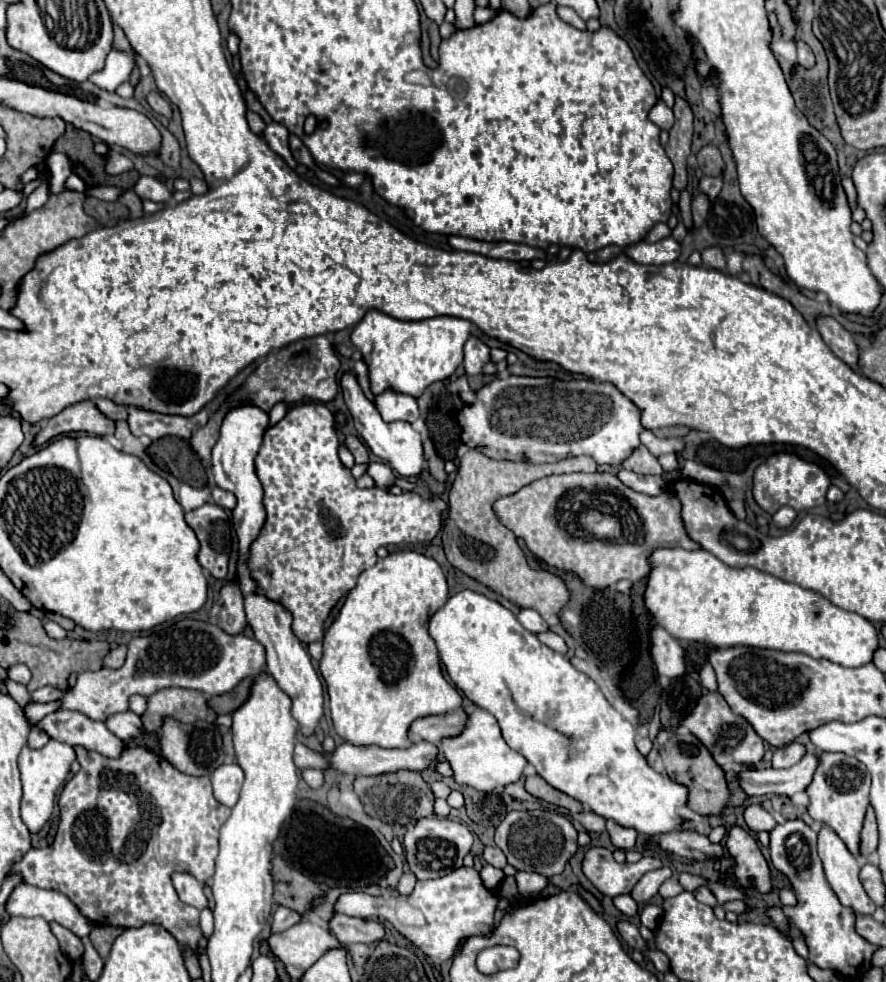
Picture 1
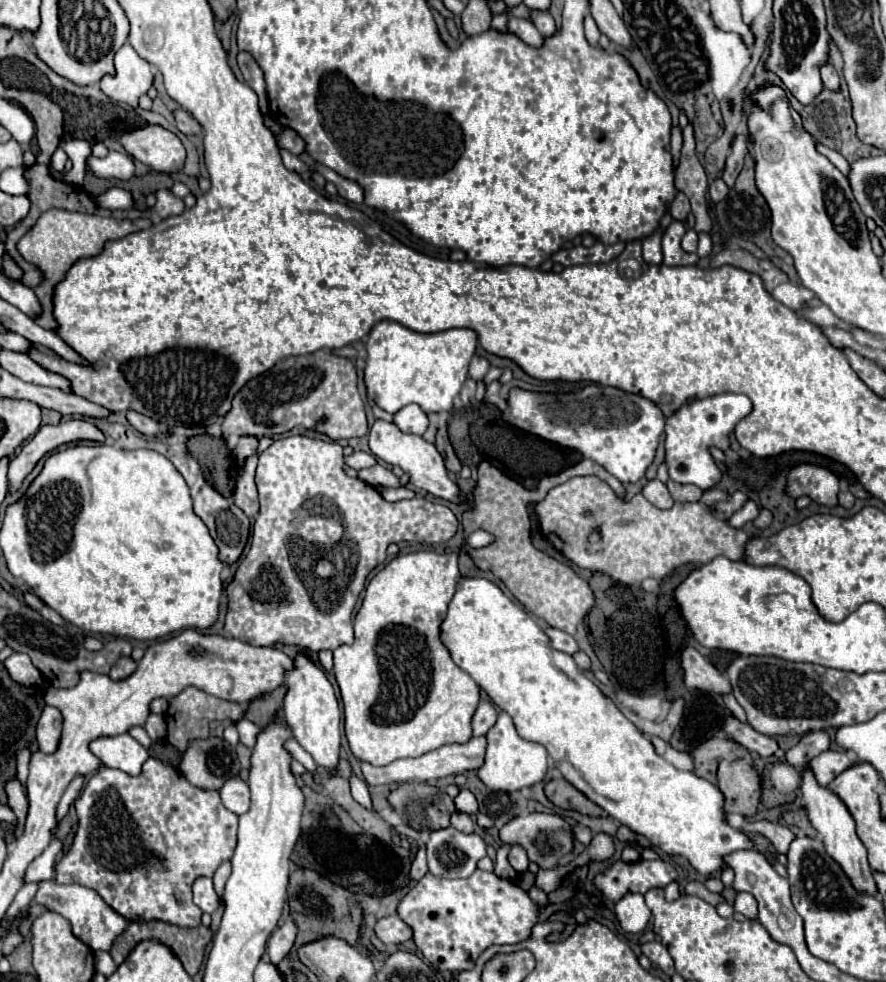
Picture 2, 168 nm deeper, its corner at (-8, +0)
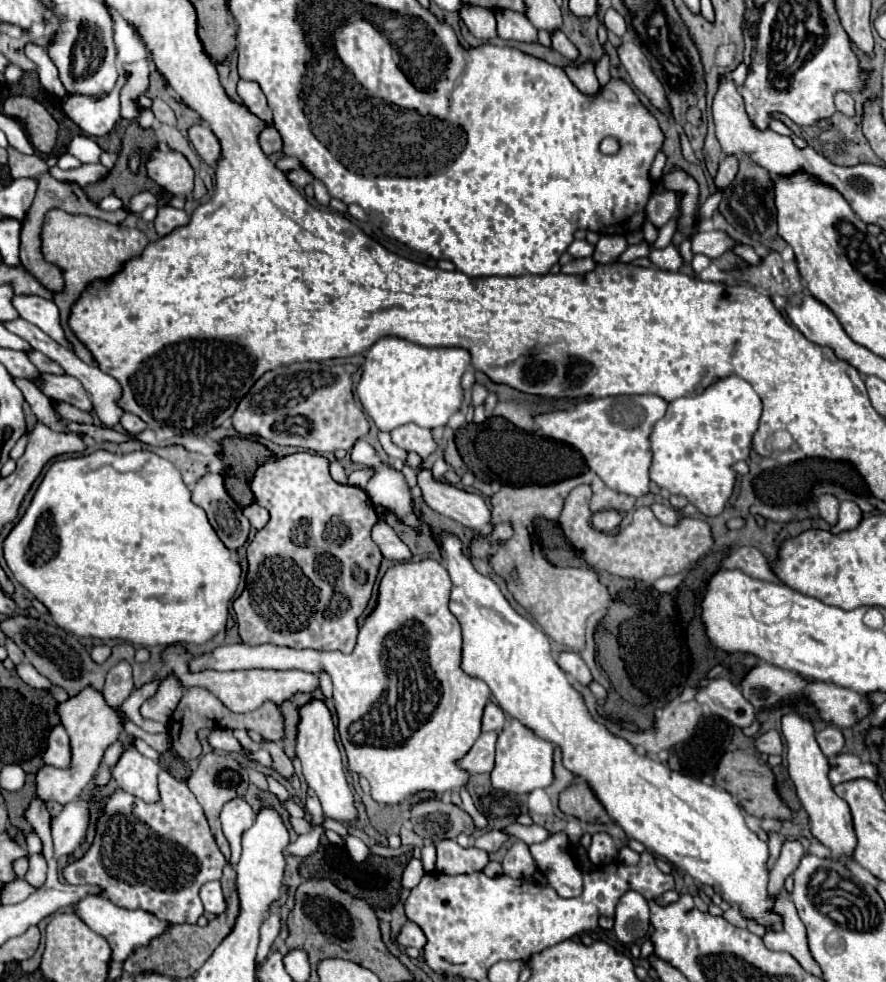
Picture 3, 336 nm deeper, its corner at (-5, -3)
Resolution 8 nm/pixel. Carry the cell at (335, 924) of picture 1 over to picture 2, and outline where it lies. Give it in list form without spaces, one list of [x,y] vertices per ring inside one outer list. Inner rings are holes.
[[[398,914],[378,920],[374,930],[384,944],[402,944],[412,938],[412,928],[406,922],[402,922]]]

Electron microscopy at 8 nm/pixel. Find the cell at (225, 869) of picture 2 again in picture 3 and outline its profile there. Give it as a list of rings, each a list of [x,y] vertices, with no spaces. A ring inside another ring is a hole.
[[[235,797],[227,801],[221,809],[221,823],[223,823],[223,833],[231,845],[231,859],[229,865],[237,865],[239,855],[241,855],[241,833],[253,825],[253,809],[243,797]]]

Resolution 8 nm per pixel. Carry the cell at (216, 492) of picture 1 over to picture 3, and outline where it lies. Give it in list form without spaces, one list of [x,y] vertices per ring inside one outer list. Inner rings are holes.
[[[257,503],[247,505],[247,507],[243,509],[243,513],[245,513],[245,517],[251,521],[251,525],[253,525],[255,529],[263,529],[265,523],[269,521],[269,513],[267,513],[267,509],[261,509]]]

